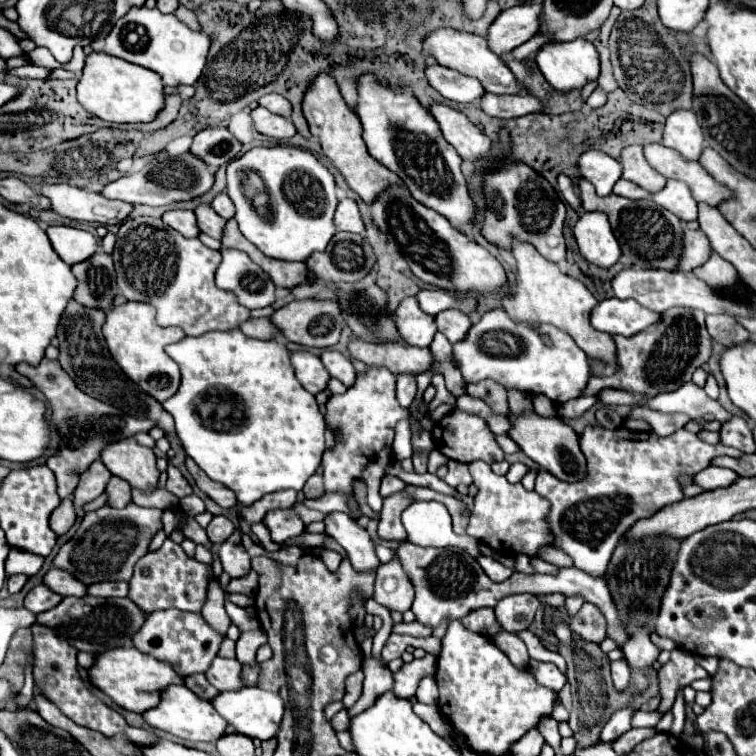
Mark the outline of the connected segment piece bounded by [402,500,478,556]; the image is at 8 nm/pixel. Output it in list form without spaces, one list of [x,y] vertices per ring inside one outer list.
[[[412,502],[402,512],[402,524],[408,532],[408,542],[416,546],[464,546],[472,556],[478,556],[476,540],[454,534],[450,512],[442,502]]]

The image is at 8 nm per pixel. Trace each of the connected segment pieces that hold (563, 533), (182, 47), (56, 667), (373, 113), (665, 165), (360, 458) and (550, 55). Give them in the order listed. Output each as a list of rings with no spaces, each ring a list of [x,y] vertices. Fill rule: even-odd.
[[[588,426],[580,436],[580,446],[588,460],[588,476],[584,482],[576,482],[576,484],[560,482],[552,474],[540,470],[536,476],[534,490],[550,502],[550,512],[548,512],[546,520],[548,520],[550,532],[554,536],[552,544],[556,548],[560,548],[562,552],[566,552],[574,560],[574,566],[588,570],[590,574],[606,572],[612,550],[616,548],[616,544],[624,536],[624,532],[632,526],[632,522],[636,522],[636,518],[646,518],[646,516],[654,514],[656,510],[660,510],[660,506],[666,506],[666,504],[672,504],[672,502],[678,502],[680,498],[684,498],[682,486],[678,484],[678,474],[686,472],[686,474],[694,476],[696,472],[710,466],[710,460],[720,454],[726,454],[732,458],[742,456],[742,452],[736,448],[728,448],[722,444],[716,444],[716,446],[706,444],[706,442],[698,440],[696,434],[686,432],[686,430],[678,430],[666,438],[660,438],[654,432],[632,432],[628,428],[608,430],[602,426]]]
[[[132,6],[128,14],[124,14],[112,32],[106,36],[106,46],[104,52],[110,56],[118,56],[122,60],[128,60],[132,64],[144,66],[148,70],[154,70],[160,74],[162,82],[166,86],[176,86],[176,84],[194,84],[196,78],[200,78],[202,68],[206,64],[206,54],[208,54],[210,38],[204,32],[192,32],[188,26],[184,26],[174,14],[162,14],[158,8],[146,8],[146,6]],[[134,26],[144,26],[148,44],[144,50],[134,52],[126,48],[126,34],[134,30]]]
[[[34,624],[32,626],[32,634],[34,634],[34,686],[48,698],[54,702],[56,708],[60,708],[62,714],[66,714],[70,720],[74,720],[80,726],[92,728],[102,732],[104,736],[116,736],[116,734],[126,734],[132,742],[140,746],[150,746],[154,744],[158,737],[146,730],[138,730],[126,724],[126,720],[112,708],[108,708],[102,700],[98,700],[80,680],[78,672],[76,672],[76,648],[68,646],[68,642],[64,642],[62,638],[58,638],[54,634],[54,630]]]
[[[368,74],[358,80],[358,96],[356,112],[364,126],[364,142],[370,156],[398,174],[418,202],[448,218],[456,230],[470,226],[476,216],[476,204],[470,198],[460,170],[462,158],[456,150],[452,150],[452,146],[448,146],[436,126],[436,120],[426,108],[420,106],[412,90],[382,86]]]
[[[650,142],[650,144],[644,144],[642,148],[652,168],[656,168],[666,178],[686,182],[696,200],[708,202],[710,206],[718,206],[724,198],[730,196],[730,192],[718,182],[714,182],[710,174],[704,172],[704,168],[698,162],[682,158],[680,152],[660,142]]]
[[[368,366],[366,372],[356,374],[356,382],[344,394],[332,394],[326,402],[326,424],[334,434],[334,446],[326,448],[322,456],[322,480],[326,492],[338,492],[348,498],[348,506],[360,506],[354,496],[354,482],[364,482],[368,486],[368,506],[380,512],[383,498],[380,496],[380,480],[386,476],[386,468],[392,462],[392,442],[394,442],[394,428],[400,420],[410,418],[410,408],[402,408],[396,398],[396,376],[384,366]]]
[[[576,38],[572,42],[564,42],[564,44],[546,44],[536,52],[536,64],[540,68],[540,72],[544,74],[544,78],[548,80],[548,84],[566,94],[572,90],[582,90],[588,82],[598,80],[600,76],[600,58],[598,52],[594,48],[592,42],[588,42],[586,38]]]

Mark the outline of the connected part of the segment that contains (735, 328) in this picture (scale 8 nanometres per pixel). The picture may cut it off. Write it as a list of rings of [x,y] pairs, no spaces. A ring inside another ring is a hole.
[[[716,314],[716,316],[706,316],[706,328],[710,332],[710,336],[728,346],[736,346],[740,342],[746,342],[750,338],[748,330],[744,330],[732,316],[726,314]]]

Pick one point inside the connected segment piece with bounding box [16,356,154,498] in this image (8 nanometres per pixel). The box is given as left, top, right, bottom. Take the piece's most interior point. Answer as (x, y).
(86, 426)

